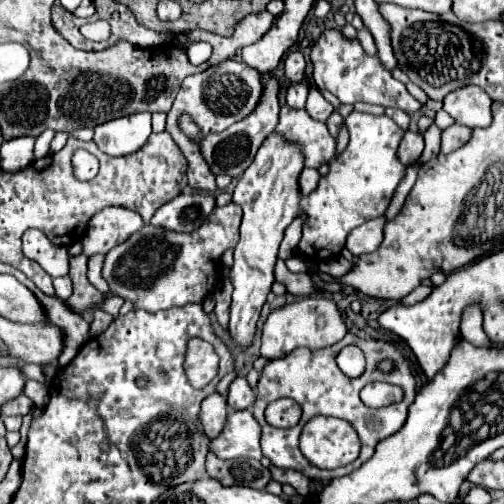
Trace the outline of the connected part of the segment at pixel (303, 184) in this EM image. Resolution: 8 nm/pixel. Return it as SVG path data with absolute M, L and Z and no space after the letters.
M303 168L301 174L299 174L299 192L301 196L307 196L311 194L315 188L317 188L317 182L319 182L319 172L313 170L313 168Z

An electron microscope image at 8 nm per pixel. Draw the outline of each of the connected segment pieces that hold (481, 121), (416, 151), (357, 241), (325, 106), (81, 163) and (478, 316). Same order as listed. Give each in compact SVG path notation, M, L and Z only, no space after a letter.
M463 86L463 88L457 88L457 90L449 92L443 98L443 110L449 116L453 116L457 124L475 128L475 126L487 126L487 124L491 124L491 102L493 100L479 86Z
M407 130L401 144L399 144L399 150L397 150L397 156L399 156L399 162L409 166L413 162L419 160L423 152L423 136L419 132L411 132Z
M385 216L369 220L367 224L355 228L347 236L347 250L353 256L375 252L379 248L379 244L383 242L383 226L385 226Z
M311 86L309 98L307 98L307 106L305 106L307 114L319 122L325 122L329 118L329 114L333 112L333 106L319 94L319 90L315 86Z
M75 150L73 158L71 158L71 166L73 166L73 176L81 182L93 179L99 170L97 158L93 154L89 154L87 150Z
M469 304L465 310L463 310L463 316L461 316L461 336L463 340L475 344L475 346L491 346L491 340L483 332L483 310L479 310L481 306L477 304Z

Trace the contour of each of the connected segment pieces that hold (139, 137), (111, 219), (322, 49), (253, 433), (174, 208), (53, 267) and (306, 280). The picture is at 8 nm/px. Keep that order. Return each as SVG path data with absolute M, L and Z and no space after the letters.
M139 112L105 122L95 128L93 142L111 156L127 156L137 152L151 134L151 114Z
M103 208L87 224L81 238L83 254L107 254L111 248L125 242L133 232L143 226L143 220L133 210L125 208Z
M325 30L315 40L311 50L311 62L313 62L315 86L321 90L329 90L343 104L369 102L385 108L401 108L407 114L413 114L423 106L405 90L405 84L391 78L391 72L379 64L377 56L365 56L357 40L345 40L337 30Z
M249 410L231 412L217 438L209 442L209 452L221 460L261 458L261 428Z
M183 192L163 204L151 218L153 226L171 228L175 232L193 232L207 220L211 210L215 208L215 196L213 194L189 194Z
M27 230L22 237L22 249L29 258L37 260L39 266L53 278L67 276L69 254L67 247L51 244L39 230Z
M277 260L275 280L287 286L287 290L289 290L289 293L287 292L287 294L285 294L287 304L291 302L291 298L306 297L309 296L309 294L321 292L321 290L315 286L315 282L313 282L311 276L289 272L289 270L285 268L285 264L283 264L283 260Z

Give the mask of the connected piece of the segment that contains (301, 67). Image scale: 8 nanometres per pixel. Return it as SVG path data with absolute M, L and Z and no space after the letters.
M293 50L285 56L283 60L285 64L285 76L291 82L301 82L305 76L305 60L303 60L303 52L301 50Z

